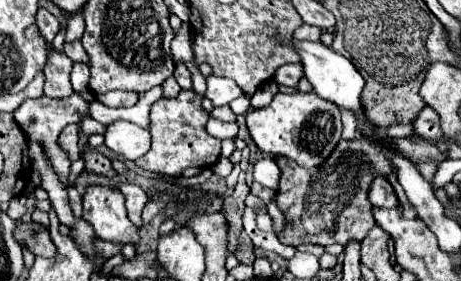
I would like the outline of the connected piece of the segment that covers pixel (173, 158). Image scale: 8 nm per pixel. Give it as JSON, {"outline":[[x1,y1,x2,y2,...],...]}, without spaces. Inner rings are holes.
{"outline":[[181,91,175,99,159,99,151,107,151,149,137,161,141,169,179,177,187,167,209,167,219,159,221,141,209,137,205,123,209,113,201,107,201,95,195,91]]}

